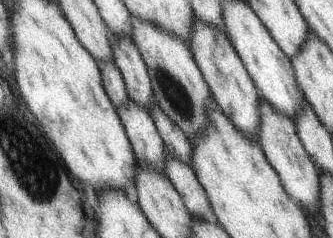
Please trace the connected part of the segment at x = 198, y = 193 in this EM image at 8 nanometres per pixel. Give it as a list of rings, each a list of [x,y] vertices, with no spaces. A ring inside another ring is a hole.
[[[168,153],[165,174],[182,197],[188,213],[193,218],[216,222],[217,217],[209,207],[204,188],[199,184],[193,167]]]

